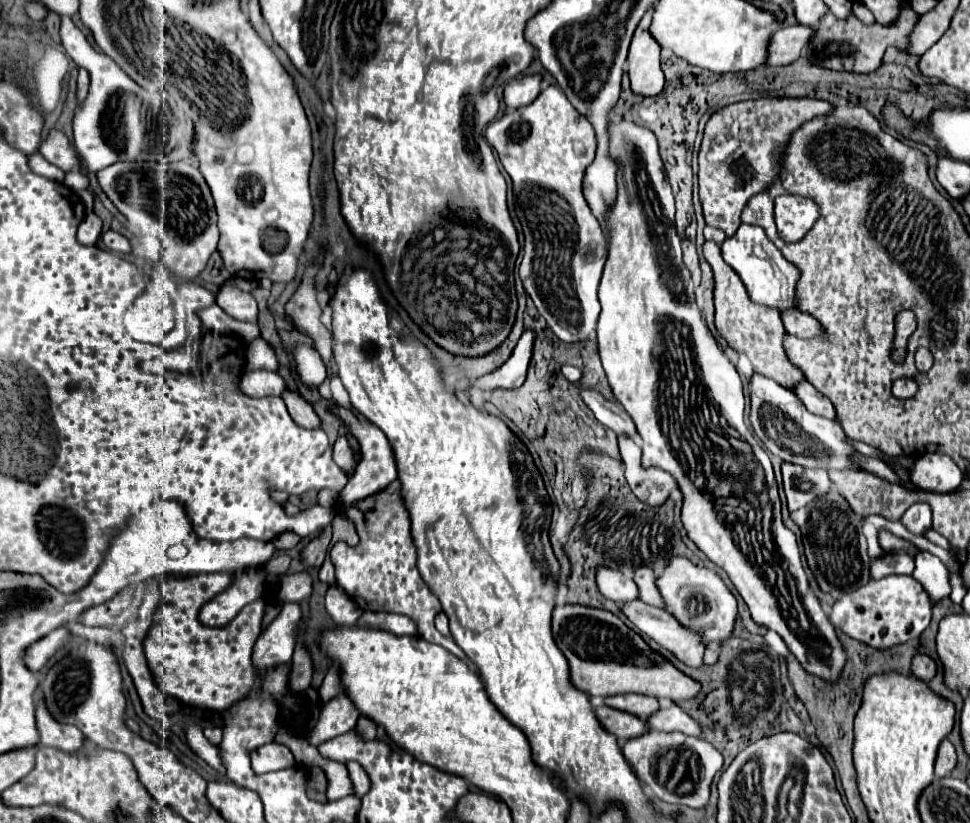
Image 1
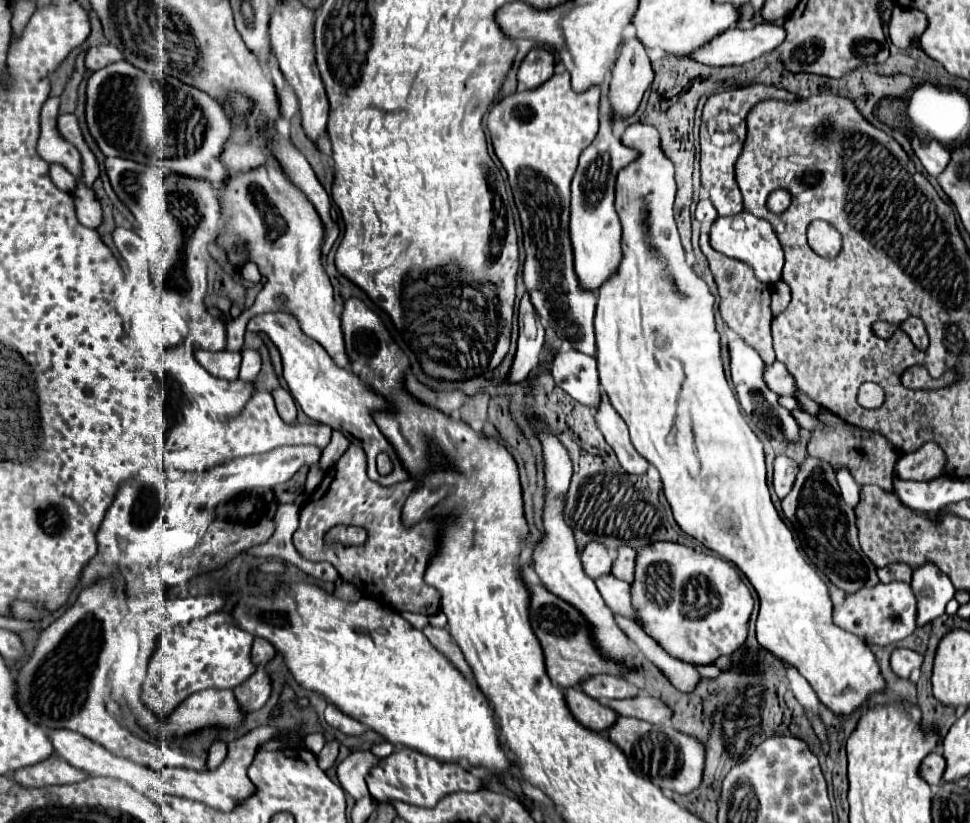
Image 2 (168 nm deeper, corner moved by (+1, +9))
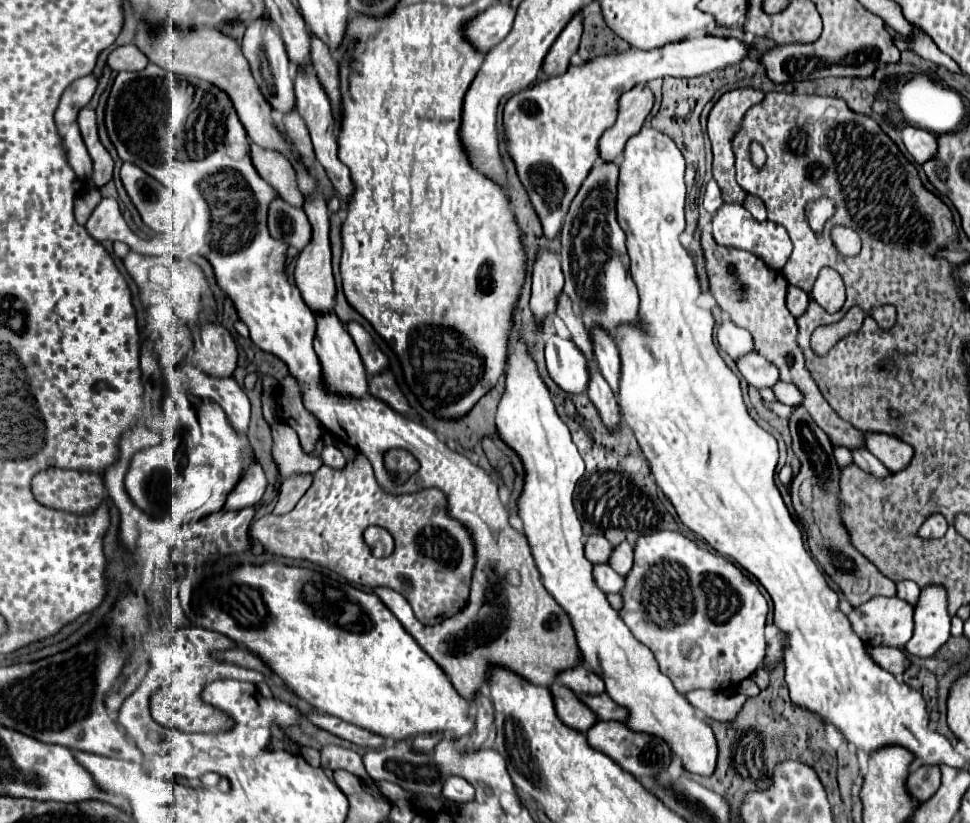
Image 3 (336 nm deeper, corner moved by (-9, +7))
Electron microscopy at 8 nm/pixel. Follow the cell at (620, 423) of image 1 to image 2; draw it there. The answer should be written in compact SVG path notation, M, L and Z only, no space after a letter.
M558 351L552 361L550 375L554 383L566 391L572 399L596 407L600 401L600 381L596 359L588 357L580 351Z

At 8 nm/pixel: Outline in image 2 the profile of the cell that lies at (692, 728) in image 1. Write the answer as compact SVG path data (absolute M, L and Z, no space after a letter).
M638 693L636 697L630 697L630 699L608 701L608 707L618 717L634 717L634 719L642 719L642 721L648 721L654 725L660 723L662 719L670 719L670 715L672 715L668 705L664 705L662 701L658 701L646 693Z

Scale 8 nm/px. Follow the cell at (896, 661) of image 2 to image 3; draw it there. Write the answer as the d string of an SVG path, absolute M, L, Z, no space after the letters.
M870 647L868 649L880 663L880 667L888 669L892 675L898 675L898 673L904 673L910 665L908 657L902 653L902 649L896 649L896 647Z

